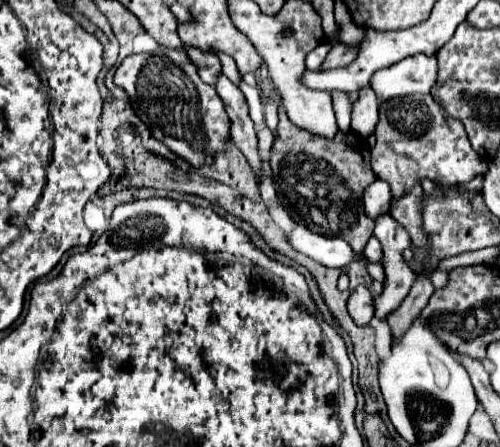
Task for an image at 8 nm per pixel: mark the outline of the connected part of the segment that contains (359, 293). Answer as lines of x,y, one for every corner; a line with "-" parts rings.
358,285
348,299
348,313
356,321
356,325
368,325
374,317
374,297
366,285

